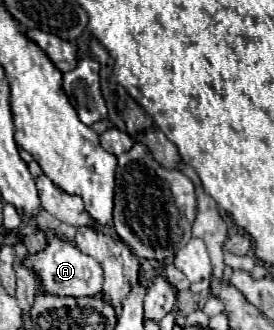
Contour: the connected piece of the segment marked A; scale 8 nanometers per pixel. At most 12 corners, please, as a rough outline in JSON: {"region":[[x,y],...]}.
{"region":[[49,235],[27,257],[39,291],[95,297],[101,265],[73,243]]}

